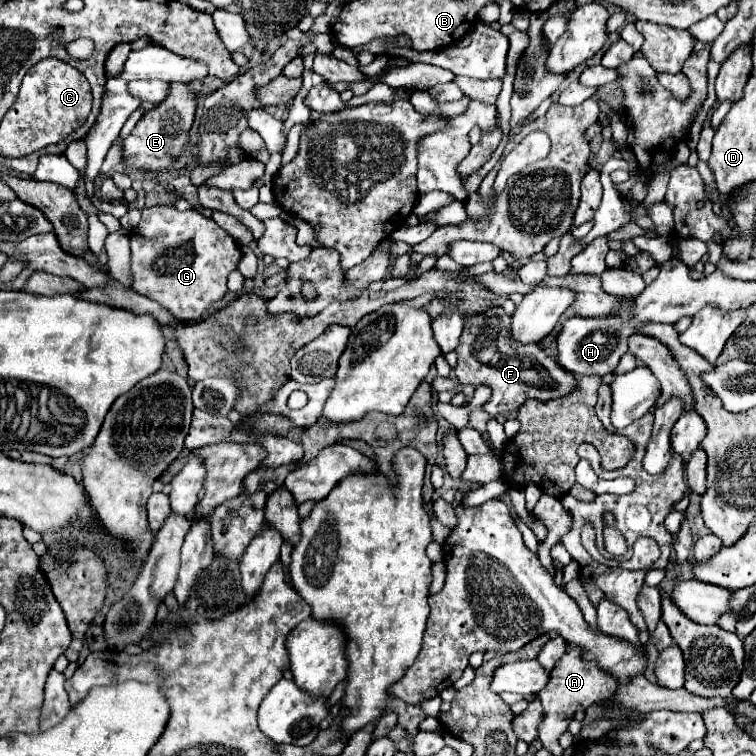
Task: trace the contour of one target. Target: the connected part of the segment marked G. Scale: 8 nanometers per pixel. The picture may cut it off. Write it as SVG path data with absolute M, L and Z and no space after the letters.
M169 205L147 207L143 209L137 233L131 233L133 289L169 309L177 321L201 319L207 309L225 295L227 275L237 269L239 261L241 249L235 239L197 209L177 211Z

